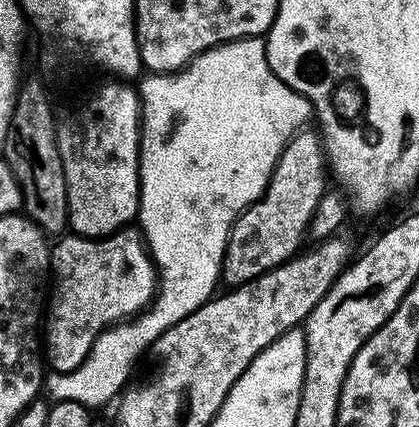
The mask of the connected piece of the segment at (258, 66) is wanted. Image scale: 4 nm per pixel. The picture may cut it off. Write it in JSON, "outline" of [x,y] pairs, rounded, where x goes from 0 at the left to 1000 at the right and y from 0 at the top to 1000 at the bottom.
{"outline":[[[587,84],[580,94],[542,94],[518,112],[496,112],[482,126],[465,131],[446,155],[432,159],[425,169],[346,176],[332,190],[329,213],[334,220],[334,492],[329,499],[329,532],[353,588],[363,593],[363,614],[377,630],[377,681],[363,710],[341,731],[289,756],[270,759],[243,782],[234,782],[215,829],[205,829],[205,838],[184,862],[165,871],[124,871],[112,883],[110,918],[126,927],[122,932],[126,939],[165,937],[167,941],[186,941],[212,960],[239,956],[246,946],[263,944],[267,934],[270,944],[289,925],[298,902],[317,888],[317,883],[313,885],[315,859],[322,857],[325,841],[351,815],[356,822],[370,808],[372,796],[387,782],[396,782],[396,773],[406,773],[406,763],[434,754],[434,745],[463,735],[463,726],[473,726],[494,703],[506,700],[518,681],[516,663],[523,667],[530,656],[535,597],[544,583],[544,560],[558,520],[635,445],[673,351],[683,344],[687,330],[733,293],[726,288],[733,286],[735,272],[740,281],[749,262],[745,246],[737,244],[735,232],[718,215],[706,215],[692,201],[683,201],[683,192],[673,192],[673,183],[663,183],[663,173],[654,173],[654,164],[644,164],[644,145],[635,136],[635,108],[630,94],[618,84]]]}

